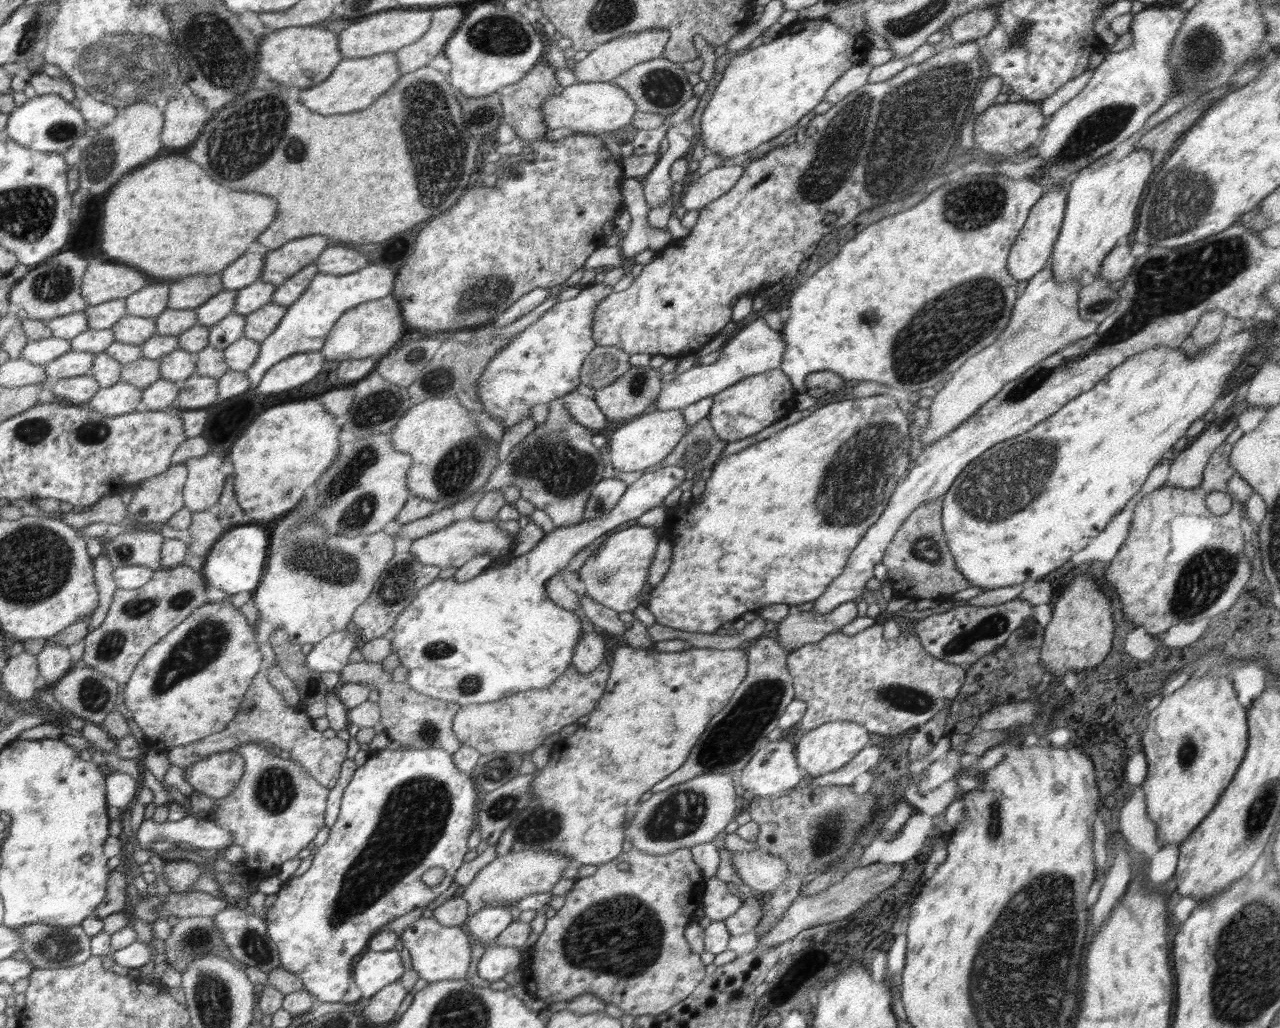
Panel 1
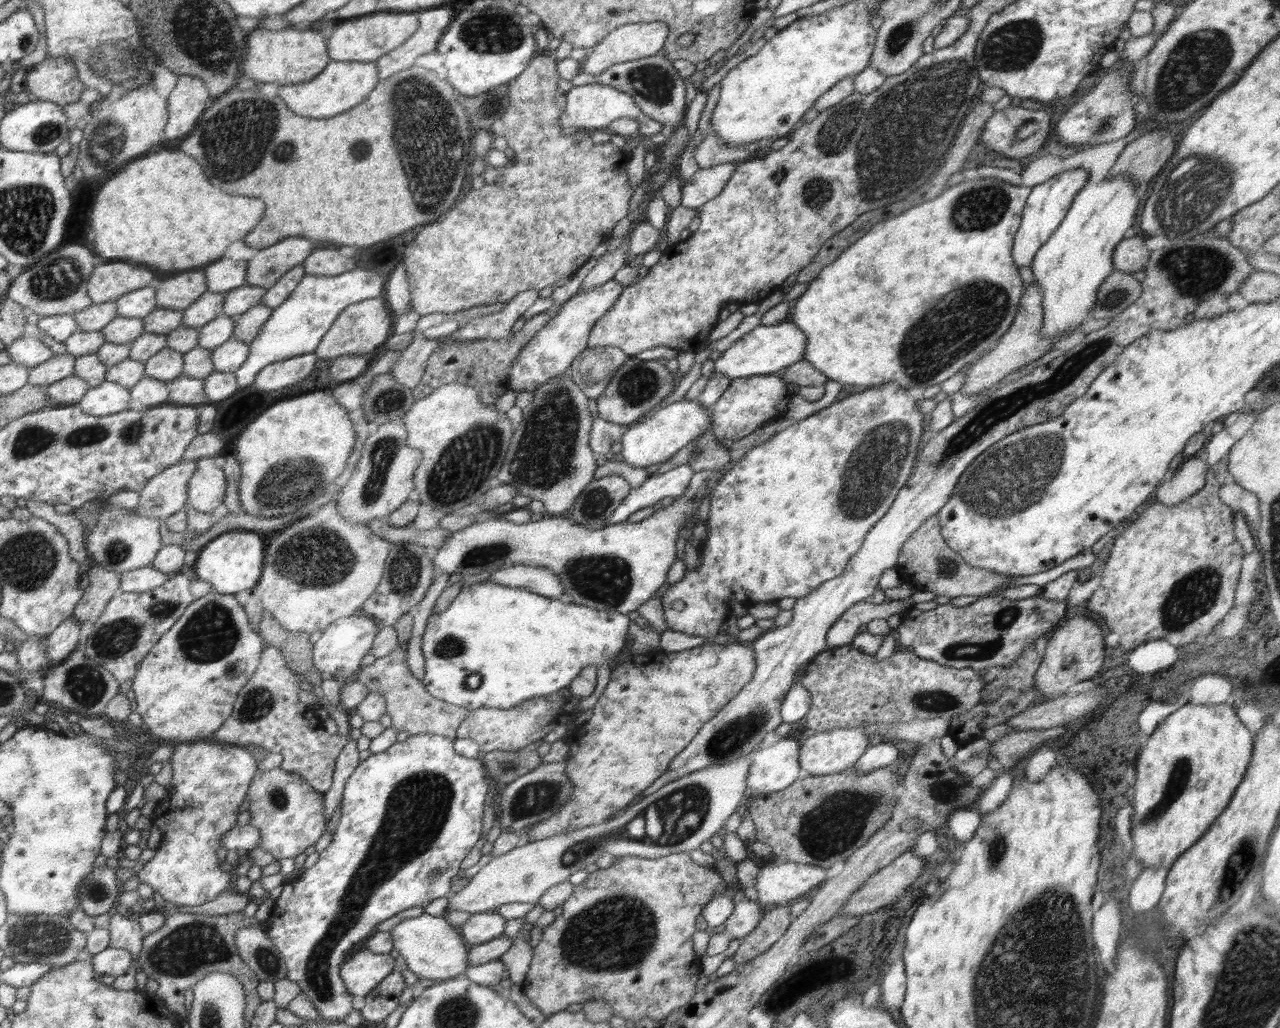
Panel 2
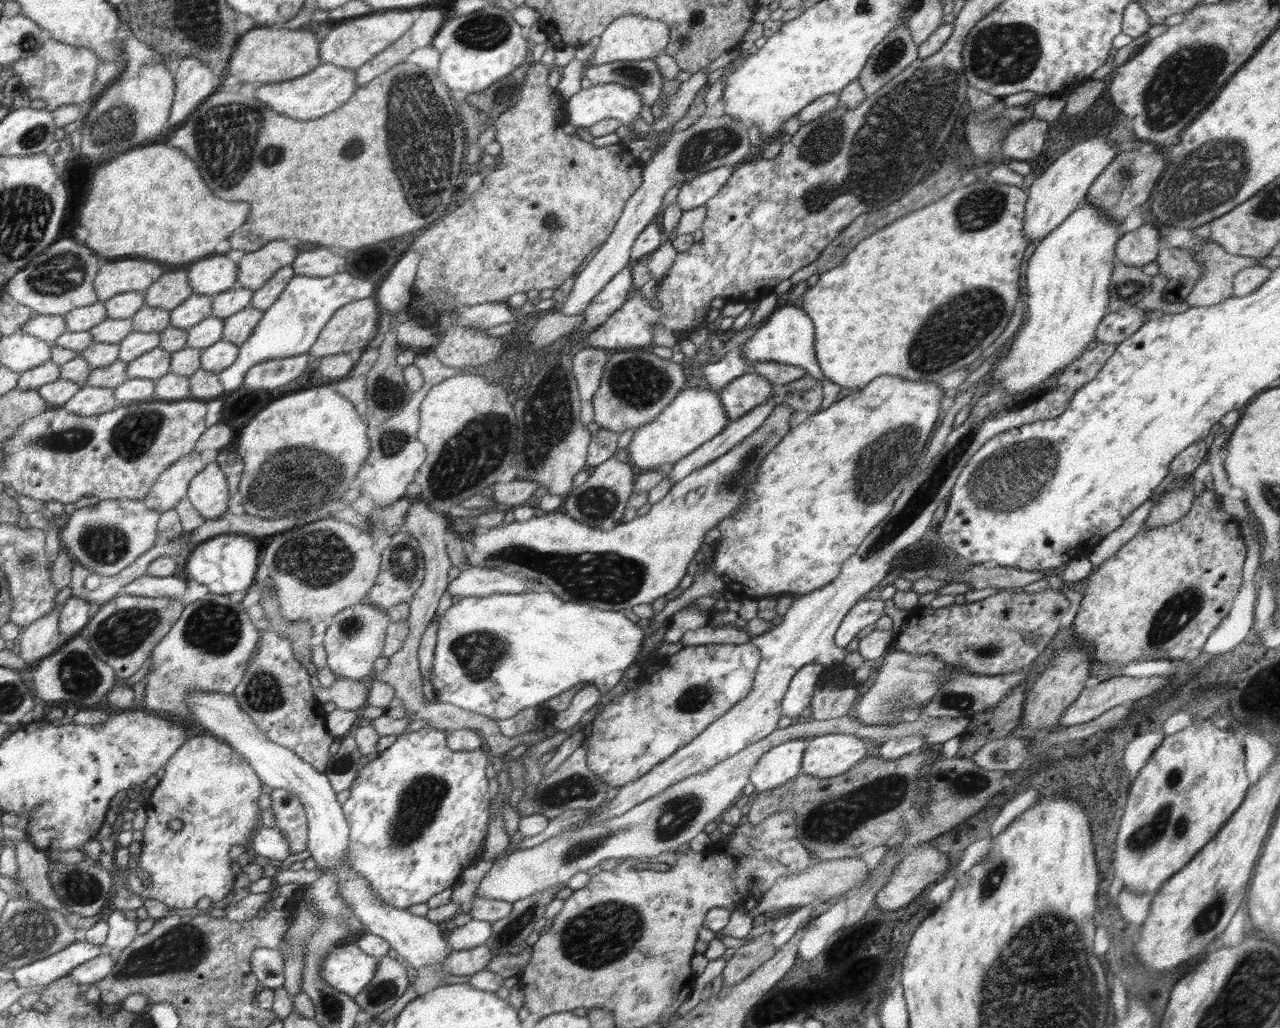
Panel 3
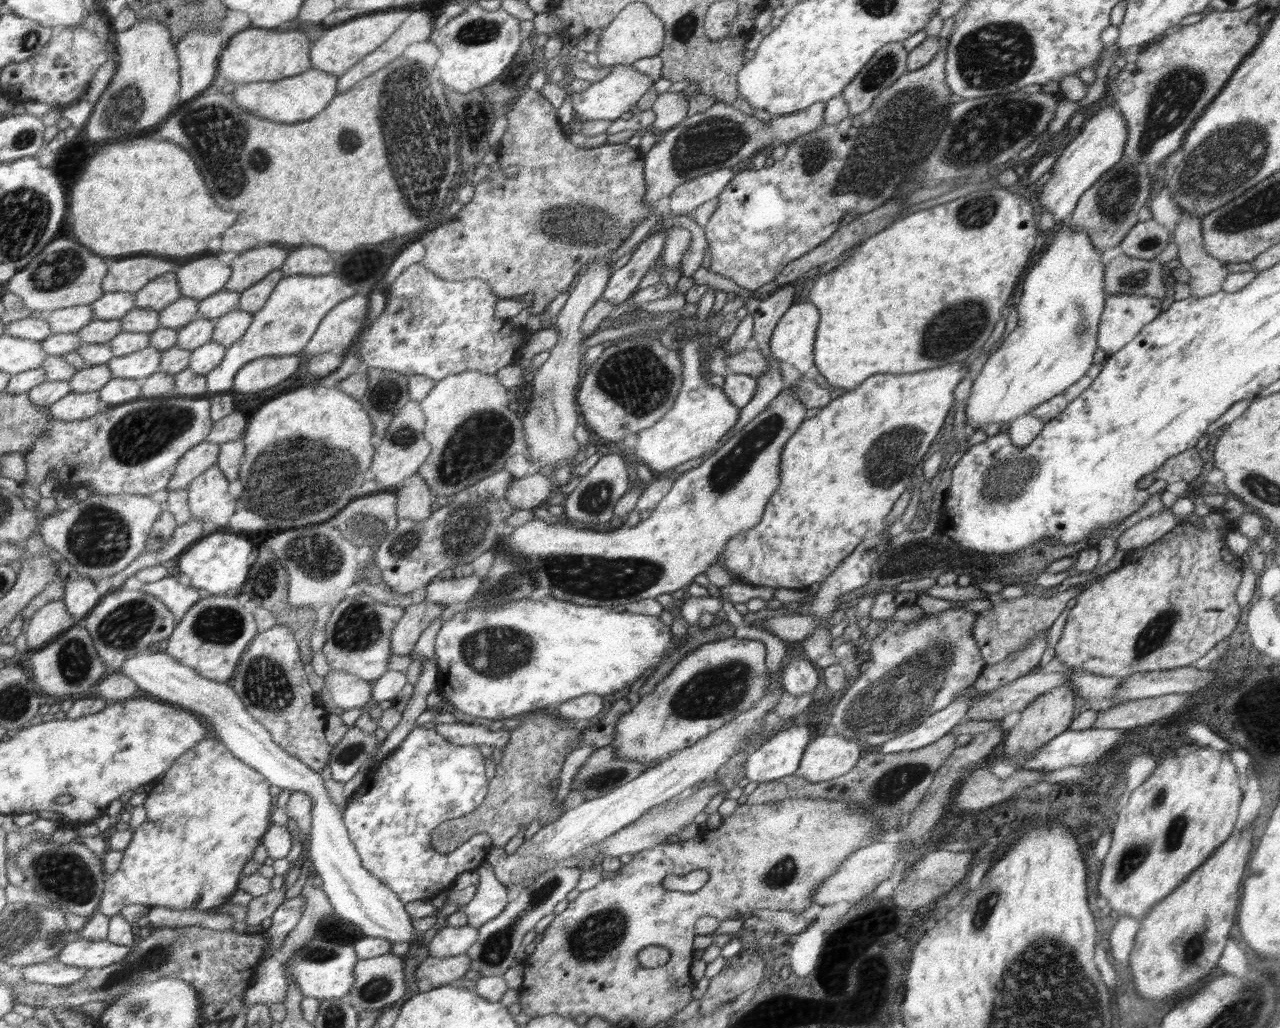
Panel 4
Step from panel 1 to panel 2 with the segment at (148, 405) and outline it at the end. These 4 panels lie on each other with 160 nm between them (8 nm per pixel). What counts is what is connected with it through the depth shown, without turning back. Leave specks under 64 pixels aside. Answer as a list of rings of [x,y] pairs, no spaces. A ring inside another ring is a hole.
[[[144,377],[129,389],[128,409],[142,410],[168,403],[170,381]]]

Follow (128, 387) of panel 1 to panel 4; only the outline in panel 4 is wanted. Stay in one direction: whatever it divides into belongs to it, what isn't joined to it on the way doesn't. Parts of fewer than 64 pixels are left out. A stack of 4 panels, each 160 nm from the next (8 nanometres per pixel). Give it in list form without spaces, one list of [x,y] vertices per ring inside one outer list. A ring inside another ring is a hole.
[[[97,391],[78,393],[71,392],[51,404],[47,409],[50,418],[66,422],[81,421],[98,413],[99,396]]]

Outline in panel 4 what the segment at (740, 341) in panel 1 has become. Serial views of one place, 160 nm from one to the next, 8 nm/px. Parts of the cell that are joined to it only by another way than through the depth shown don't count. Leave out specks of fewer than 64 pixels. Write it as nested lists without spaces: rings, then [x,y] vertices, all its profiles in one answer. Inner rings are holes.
[[[810,301],[793,303],[774,328],[768,352],[779,361],[793,364],[800,373],[805,373],[815,365],[814,343],[818,325],[816,306]]]

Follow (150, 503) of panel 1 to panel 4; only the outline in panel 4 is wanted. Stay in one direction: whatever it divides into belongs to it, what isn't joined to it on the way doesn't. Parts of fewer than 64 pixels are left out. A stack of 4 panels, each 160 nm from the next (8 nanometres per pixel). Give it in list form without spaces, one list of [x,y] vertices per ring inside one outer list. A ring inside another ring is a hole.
[[[201,442],[184,453],[175,468],[175,474],[167,486],[168,491],[187,489],[200,474],[216,465],[221,444]]]

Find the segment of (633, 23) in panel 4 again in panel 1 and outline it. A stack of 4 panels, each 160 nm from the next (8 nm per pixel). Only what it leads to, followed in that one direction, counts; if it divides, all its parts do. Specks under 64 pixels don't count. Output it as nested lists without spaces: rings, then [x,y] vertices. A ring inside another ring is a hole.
[[[650,29],[639,33],[626,33],[622,37],[613,38],[611,41],[600,45],[581,61],[572,63],[571,69],[577,82],[612,82],[622,72],[653,58],[662,57],[666,50],[670,34],[666,29]]]

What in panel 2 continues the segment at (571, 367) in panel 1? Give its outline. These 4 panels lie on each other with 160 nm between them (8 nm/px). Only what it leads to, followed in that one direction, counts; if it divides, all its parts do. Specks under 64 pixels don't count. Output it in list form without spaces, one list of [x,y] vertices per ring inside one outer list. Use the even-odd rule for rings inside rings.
[[[612,279],[595,289],[578,291],[566,303],[557,306],[553,310],[552,320],[528,341],[520,355],[516,355],[517,359],[509,370],[508,387],[512,386],[517,393],[522,391],[534,393],[552,377],[568,372],[574,358],[590,347],[588,342],[591,330],[622,296],[623,287],[623,284]]]

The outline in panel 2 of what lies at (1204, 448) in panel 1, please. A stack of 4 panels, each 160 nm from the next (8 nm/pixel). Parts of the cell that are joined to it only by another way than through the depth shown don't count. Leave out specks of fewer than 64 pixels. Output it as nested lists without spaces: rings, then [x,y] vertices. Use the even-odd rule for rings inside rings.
[[[1203,450],[1180,466],[1170,481],[1160,483],[1156,489],[1156,500],[1172,506],[1196,494],[1206,484],[1209,468],[1204,456]]]

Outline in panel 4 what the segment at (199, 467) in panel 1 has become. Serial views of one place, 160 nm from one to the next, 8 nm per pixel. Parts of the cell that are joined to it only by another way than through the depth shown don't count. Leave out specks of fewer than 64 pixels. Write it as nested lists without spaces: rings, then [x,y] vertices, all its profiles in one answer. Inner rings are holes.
[[[214,465],[191,482],[187,493],[192,518],[226,528],[234,514],[234,500],[228,494],[226,477],[223,470]]]

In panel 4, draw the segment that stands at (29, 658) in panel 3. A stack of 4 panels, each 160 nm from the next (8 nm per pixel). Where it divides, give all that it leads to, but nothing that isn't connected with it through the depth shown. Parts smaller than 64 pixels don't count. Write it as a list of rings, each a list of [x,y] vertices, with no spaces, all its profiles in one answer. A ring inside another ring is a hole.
[[[56,600],[41,606],[34,617],[26,622],[23,634],[26,634],[27,651],[46,646],[58,635],[66,633],[76,623],[68,614],[64,601]]]

